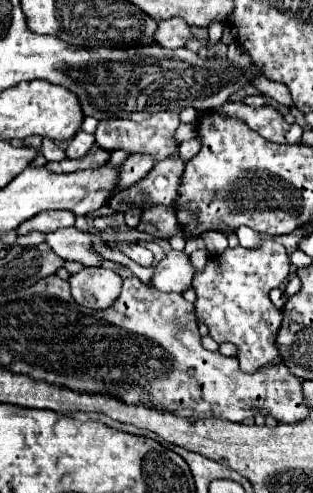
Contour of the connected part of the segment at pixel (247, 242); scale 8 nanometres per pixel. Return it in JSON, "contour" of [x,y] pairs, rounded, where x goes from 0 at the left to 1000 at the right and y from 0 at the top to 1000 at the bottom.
{"contour":[[[783,456],[757,460],[757,465],[751,465],[751,477],[764,481],[764,493],[770,493],[776,501],[815,501],[815,497],[821,497],[821,485],[834,485],[834,477],[827,477],[821,469],[808,469],[808,465],[783,460]]]}

